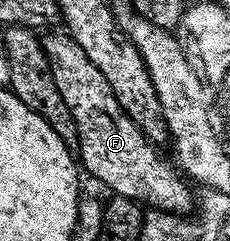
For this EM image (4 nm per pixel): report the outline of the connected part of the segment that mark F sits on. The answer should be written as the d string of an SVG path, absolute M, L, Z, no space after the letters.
M61 32L43 36L41 42L44 55L52 67L52 79L56 79L56 91L60 91L64 103L68 103L68 111L72 111L72 119L76 119L76 127L80 135L80 147L76 153L80 158L81 168L85 172L87 169L100 184L107 185L111 189L109 191L111 194L127 197L151 209L162 209L165 213L189 214L196 205L196 193L194 197L193 191L190 190L191 182L183 176L173 160L165 161L154 150L157 149L155 142L151 141L143 133L142 128L120 107L112 87L108 87L108 79L104 79L100 67L96 67L96 63L92 63L92 59L84 55L80 43L76 43L76 39L72 39L69 32Z

